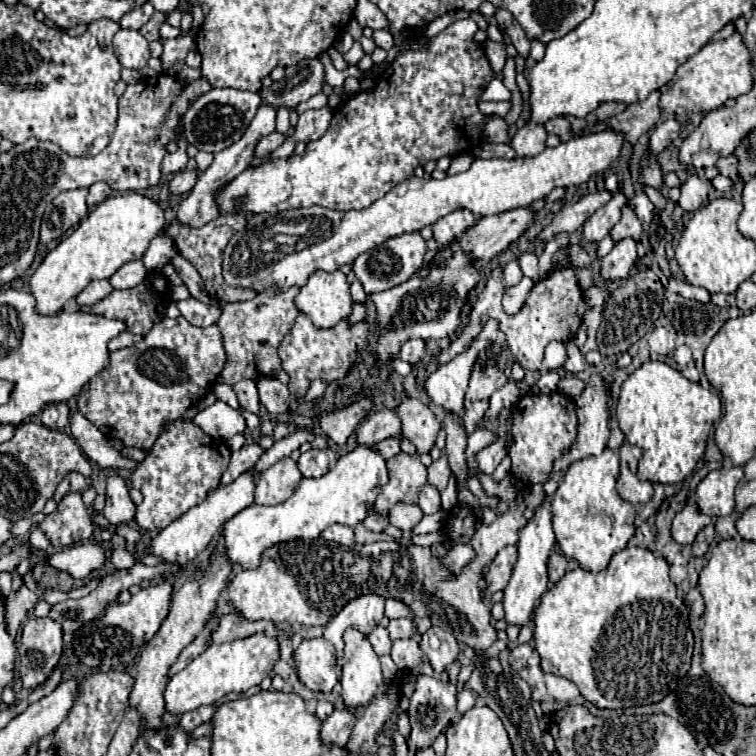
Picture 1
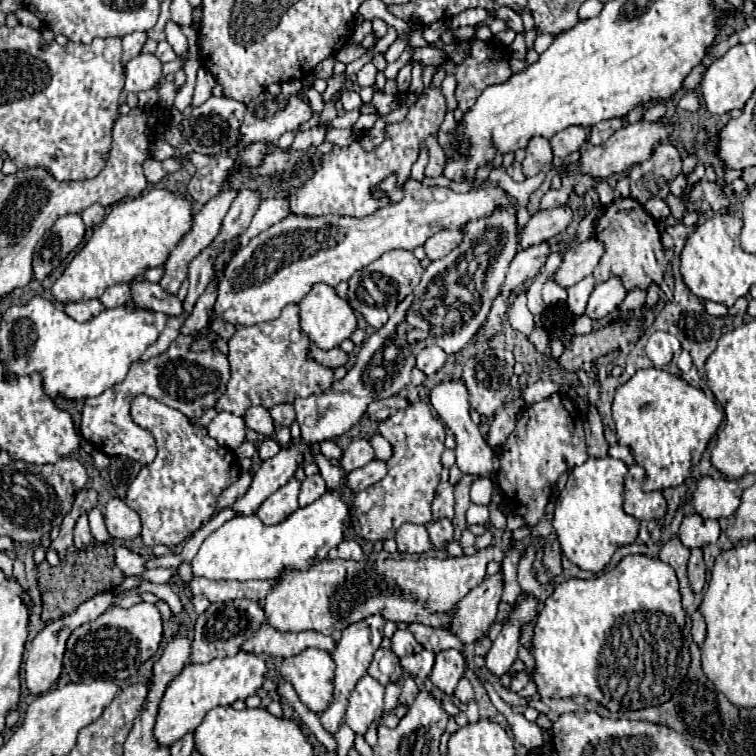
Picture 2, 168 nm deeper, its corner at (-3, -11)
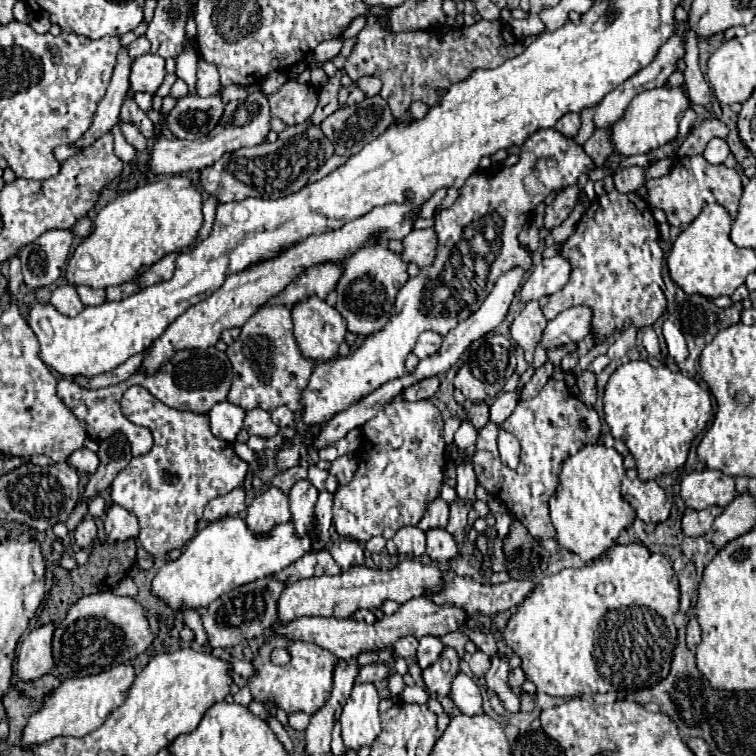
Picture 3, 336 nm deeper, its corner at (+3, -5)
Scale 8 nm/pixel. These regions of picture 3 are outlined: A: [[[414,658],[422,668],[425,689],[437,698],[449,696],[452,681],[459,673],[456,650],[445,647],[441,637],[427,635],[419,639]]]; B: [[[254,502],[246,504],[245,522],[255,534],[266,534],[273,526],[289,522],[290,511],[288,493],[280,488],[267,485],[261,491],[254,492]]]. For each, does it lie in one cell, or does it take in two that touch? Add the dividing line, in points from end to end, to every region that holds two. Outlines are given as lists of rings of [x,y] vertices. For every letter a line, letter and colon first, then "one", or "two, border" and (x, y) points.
A: two, border (445, 647), (435, 661), (422, 669)
B: one

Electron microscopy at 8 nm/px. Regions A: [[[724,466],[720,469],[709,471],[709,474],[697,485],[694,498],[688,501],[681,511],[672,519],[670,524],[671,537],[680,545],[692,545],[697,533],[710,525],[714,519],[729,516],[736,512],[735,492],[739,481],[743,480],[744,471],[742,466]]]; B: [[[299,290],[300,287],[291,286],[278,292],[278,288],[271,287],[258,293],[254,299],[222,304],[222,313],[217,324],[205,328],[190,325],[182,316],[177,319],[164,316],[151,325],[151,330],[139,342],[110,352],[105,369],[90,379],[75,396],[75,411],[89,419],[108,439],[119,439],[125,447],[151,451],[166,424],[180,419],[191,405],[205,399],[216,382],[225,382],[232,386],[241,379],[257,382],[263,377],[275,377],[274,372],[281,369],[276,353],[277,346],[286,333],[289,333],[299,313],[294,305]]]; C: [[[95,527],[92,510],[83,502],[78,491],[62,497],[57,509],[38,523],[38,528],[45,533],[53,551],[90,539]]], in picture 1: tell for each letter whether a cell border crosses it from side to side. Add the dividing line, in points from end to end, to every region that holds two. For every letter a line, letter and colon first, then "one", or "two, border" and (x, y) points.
A: two, border (692, 500), (703, 512), (709, 514), (713, 519)
B: two, border (216, 324), (226, 352), (224, 366), (217, 377), (219, 380)
C: one

